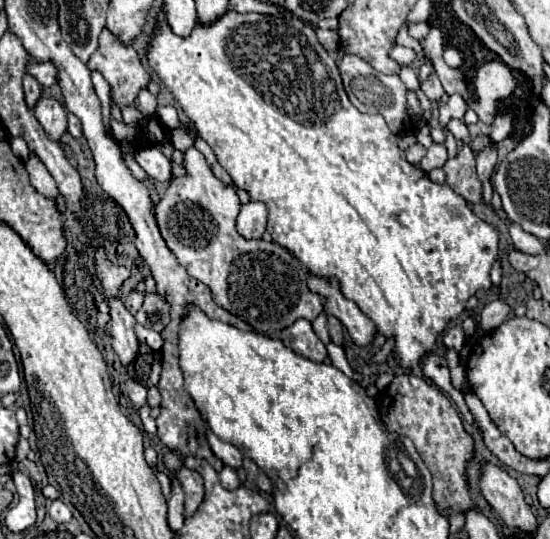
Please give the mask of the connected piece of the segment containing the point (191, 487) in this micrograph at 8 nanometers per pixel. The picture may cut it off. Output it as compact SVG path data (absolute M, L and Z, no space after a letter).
M180 466L180 470L176 472L176 476L170 476L172 480L178 480L178 484L182 486L186 500L184 500L184 516L192 516L194 510L200 506L202 498L204 498L204 482L202 476L196 470L190 470L186 466Z

